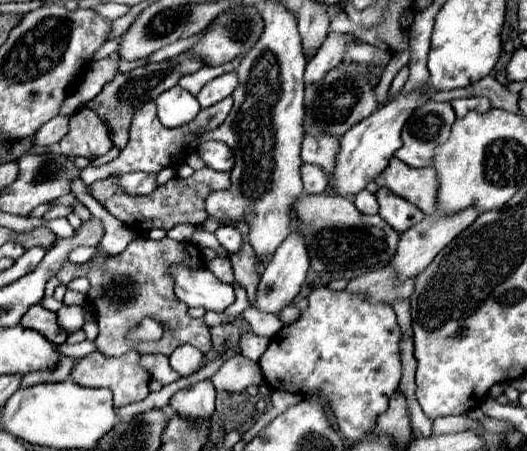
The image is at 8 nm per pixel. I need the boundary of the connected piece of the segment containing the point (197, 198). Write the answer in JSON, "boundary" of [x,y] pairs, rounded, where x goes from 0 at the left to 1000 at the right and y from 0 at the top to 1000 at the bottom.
{"boundary":[[[380,375],[368,379],[364,392],[357,397],[342,397],[330,392],[319,406],[304,410],[288,432],[239,432],[239,424],[231,424],[231,415],[224,410],[224,388],[209,388],[194,401],[182,401],[167,415],[171,432],[220,486],[228,486],[235,499],[243,499],[247,508],[262,512],[262,517],[281,517],[288,508],[326,508],[330,499],[342,494],[361,494],[361,499],[383,499],[391,490],[391,463],[387,463],[387,441],[398,424],[414,424],[414,419],[429,419],[436,410],[436,384],[414,384],[406,375]]]}

